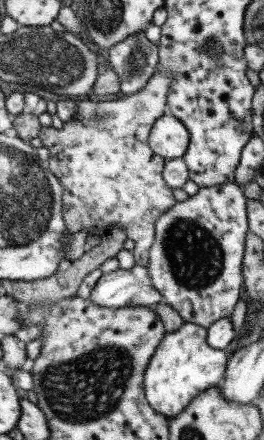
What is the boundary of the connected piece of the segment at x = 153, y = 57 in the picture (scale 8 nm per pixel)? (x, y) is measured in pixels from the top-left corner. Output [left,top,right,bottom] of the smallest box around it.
[108,32,158,95]

